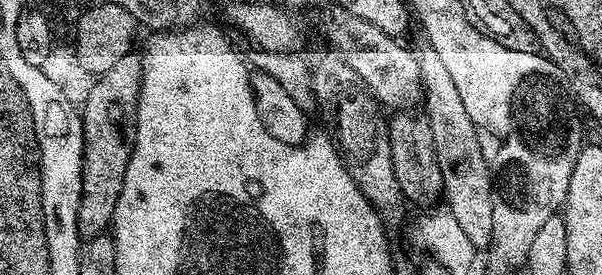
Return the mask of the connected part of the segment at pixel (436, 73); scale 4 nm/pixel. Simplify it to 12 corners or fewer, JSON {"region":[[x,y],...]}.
{"region":[[425,31],[409,48],[447,209],[474,250],[496,199],[479,129]]}

